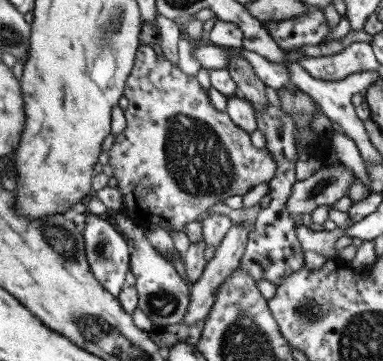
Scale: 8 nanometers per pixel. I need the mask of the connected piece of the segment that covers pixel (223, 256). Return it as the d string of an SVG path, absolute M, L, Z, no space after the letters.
M231 224L211 259L205 262L200 276L192 283L189 303L180 323L193 324L208 314L219 286L238 268L248 233L243 226Z

